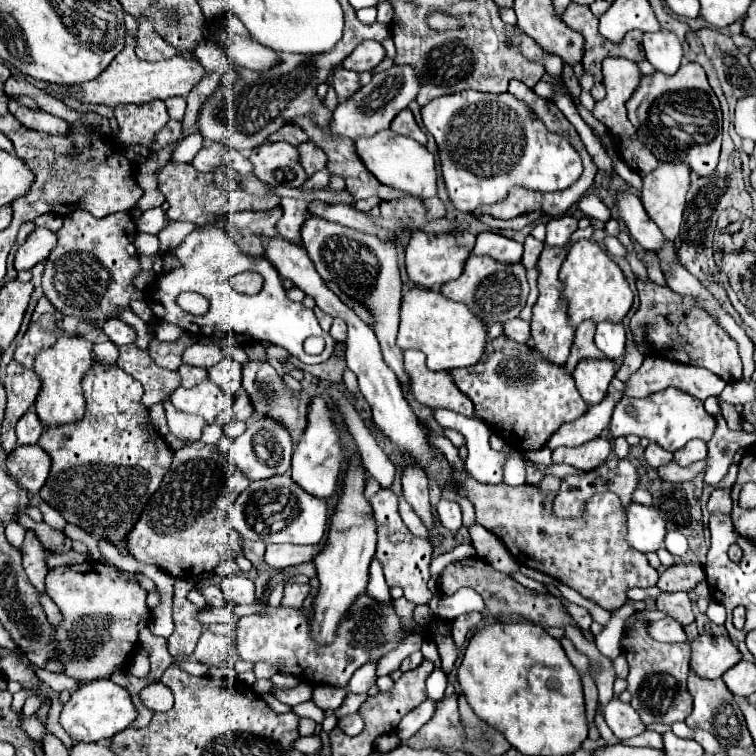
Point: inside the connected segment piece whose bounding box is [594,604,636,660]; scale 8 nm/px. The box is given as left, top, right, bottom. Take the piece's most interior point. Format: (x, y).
(607, 642)

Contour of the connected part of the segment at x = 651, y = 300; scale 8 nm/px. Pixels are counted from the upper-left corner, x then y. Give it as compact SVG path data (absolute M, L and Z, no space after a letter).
M636 278L636 288L640 294L640 308L630 318L630 330L638 350L648 346L652 356L662 356L690 366L702 366L726 382L738 382L742 378L742 360L736 340L728 336L718 320L704 310L696 298L680 296L668 286L660 286L650 278Z

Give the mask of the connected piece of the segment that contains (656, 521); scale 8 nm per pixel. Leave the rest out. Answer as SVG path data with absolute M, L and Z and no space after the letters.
M632 502L624 506L626 514L626 542L640 552L656 552L666 536L666 524L652 506Z

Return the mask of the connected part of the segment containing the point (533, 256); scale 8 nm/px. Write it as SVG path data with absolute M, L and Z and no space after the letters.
M528 236L528 238L526 238L526 242L524 242L524 256L522 256L522 264L524 264L526 268L532 268L532 266L536 264L536 260L538 260L538 256L540 256L542 248L544 248L544 244L542 244L540 240L536 240L536 238Z

